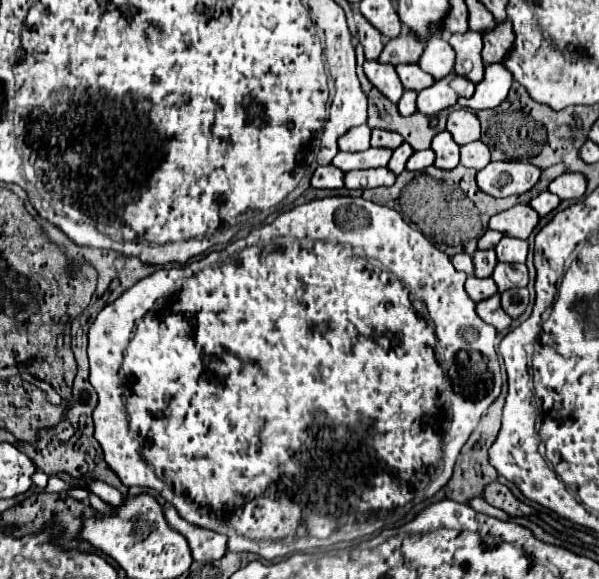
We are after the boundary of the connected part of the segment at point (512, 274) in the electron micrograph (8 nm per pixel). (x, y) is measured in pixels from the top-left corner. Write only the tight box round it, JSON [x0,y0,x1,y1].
[491,262,527,292]

